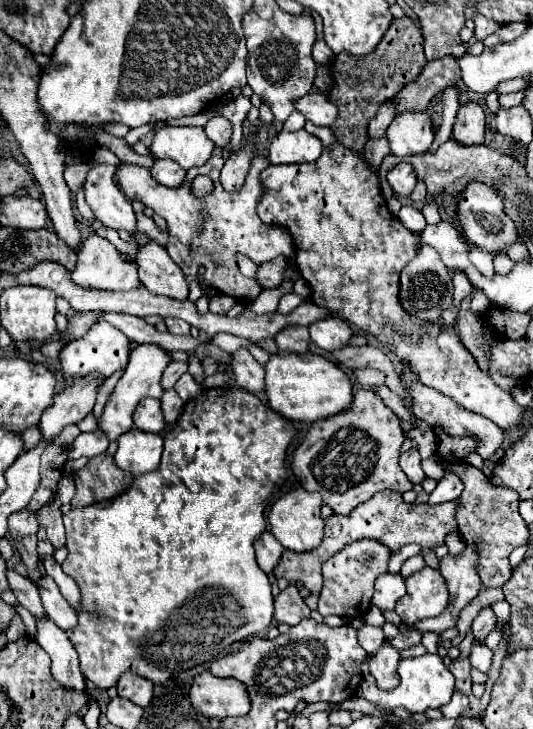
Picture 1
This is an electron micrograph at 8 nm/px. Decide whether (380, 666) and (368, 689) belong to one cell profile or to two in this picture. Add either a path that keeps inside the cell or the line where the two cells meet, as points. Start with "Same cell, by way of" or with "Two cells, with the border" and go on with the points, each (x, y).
Two cells, with the border (374, 654), (375, 656), (369, 662), (371, 676), (375, 678), (379, 688), (390, 690)

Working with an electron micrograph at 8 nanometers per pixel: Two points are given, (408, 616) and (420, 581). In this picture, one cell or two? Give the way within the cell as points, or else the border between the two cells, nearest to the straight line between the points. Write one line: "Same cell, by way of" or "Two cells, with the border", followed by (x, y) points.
Same cell, by way of (409, 615)

